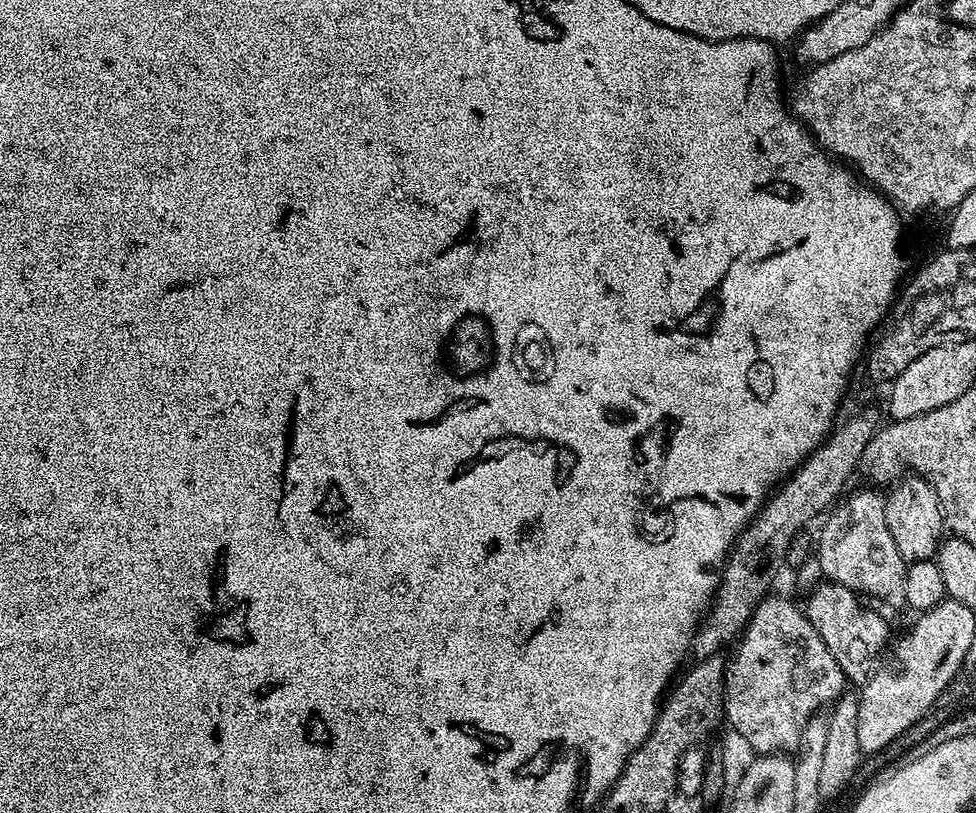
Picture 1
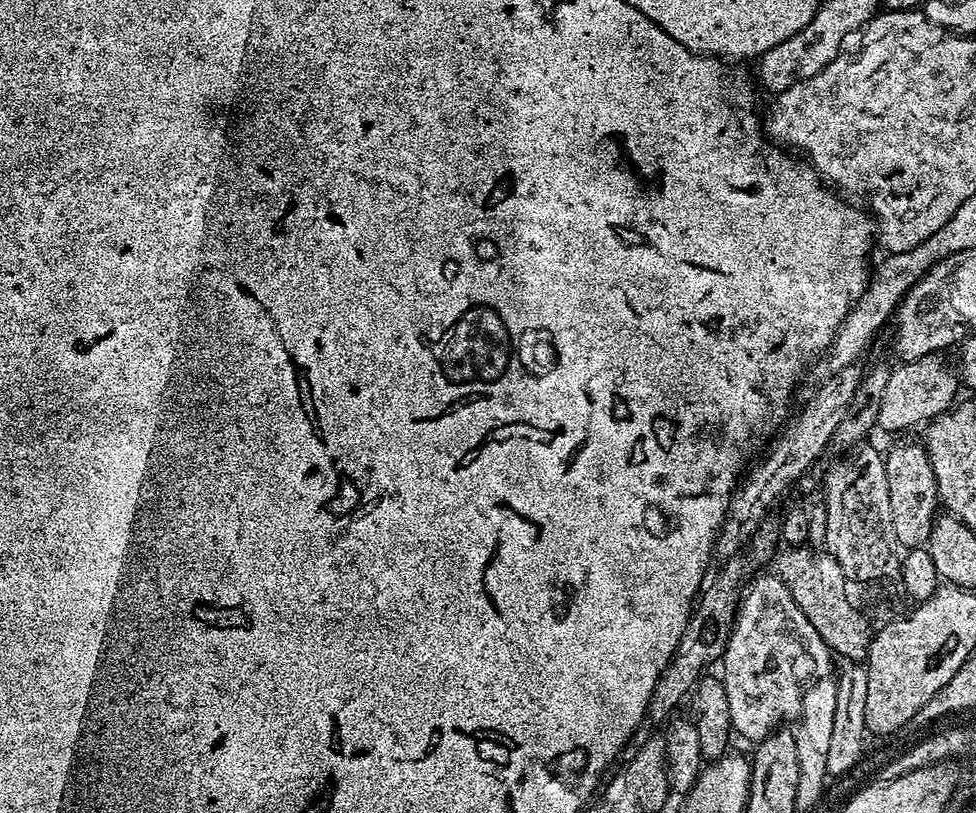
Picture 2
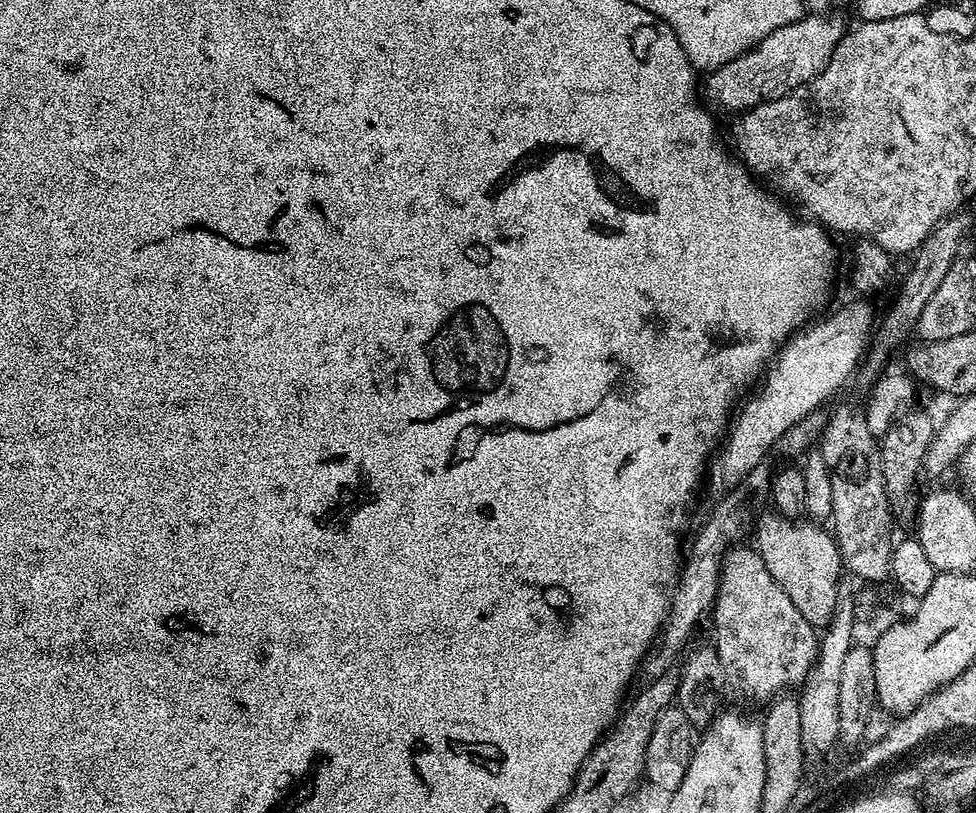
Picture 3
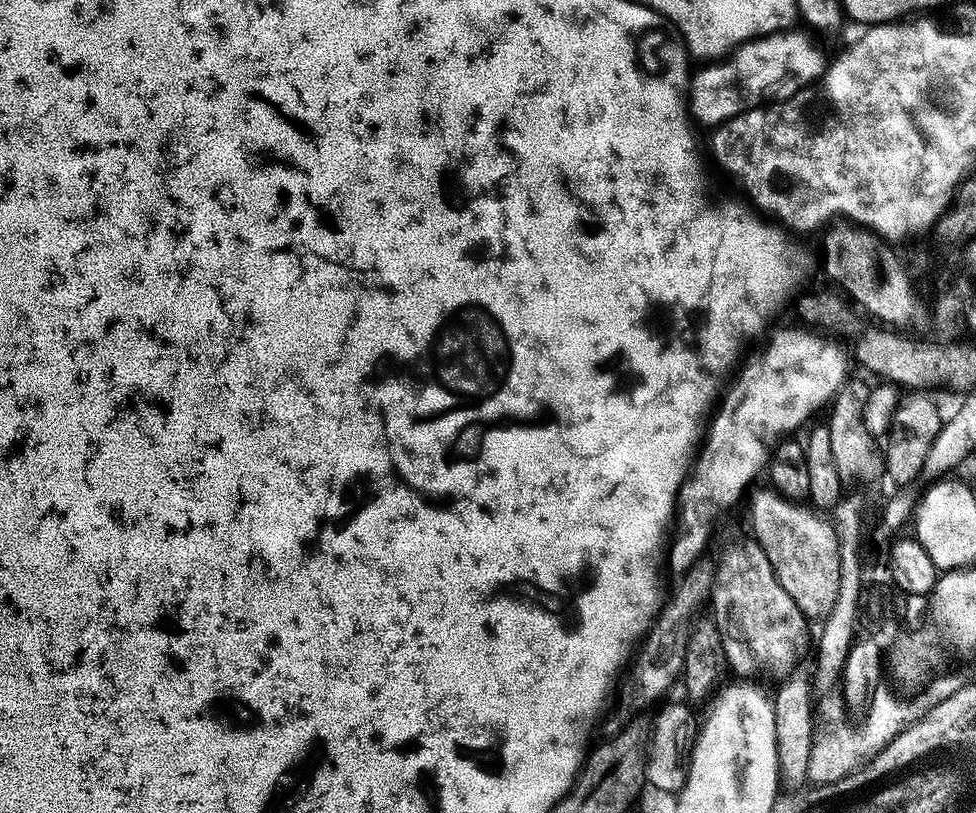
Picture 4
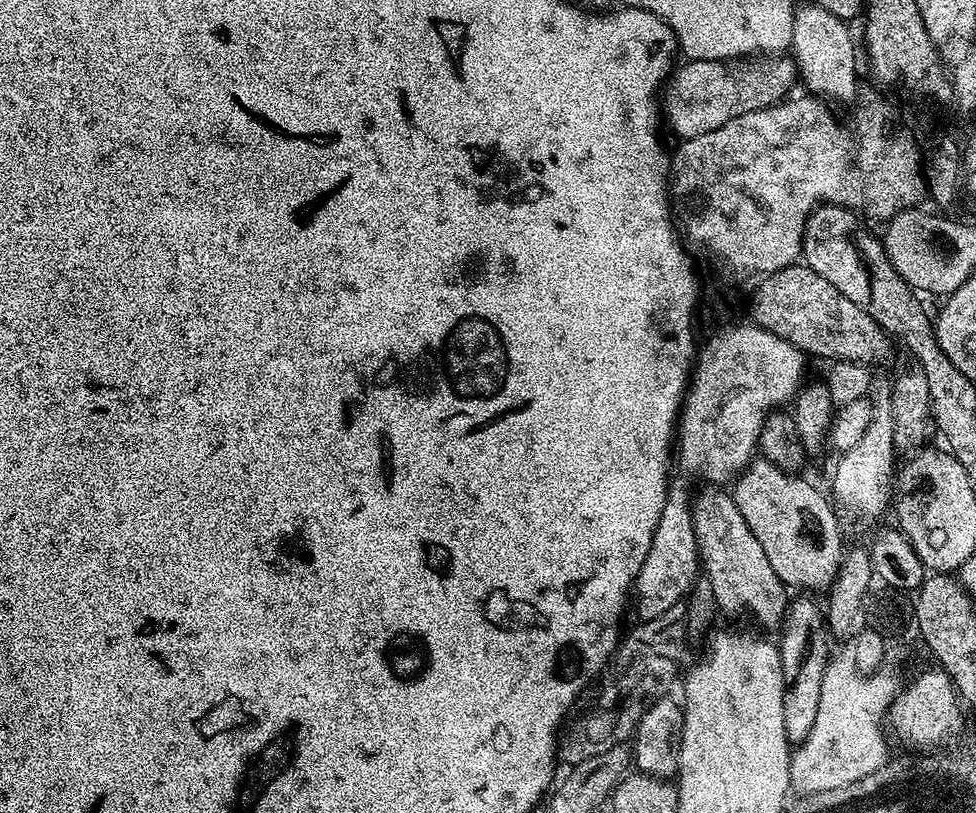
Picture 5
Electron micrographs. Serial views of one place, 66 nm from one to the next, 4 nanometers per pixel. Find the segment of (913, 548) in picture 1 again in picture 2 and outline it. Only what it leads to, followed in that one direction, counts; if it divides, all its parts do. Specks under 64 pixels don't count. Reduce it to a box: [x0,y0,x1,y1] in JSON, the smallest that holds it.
[884,443,940,549]

